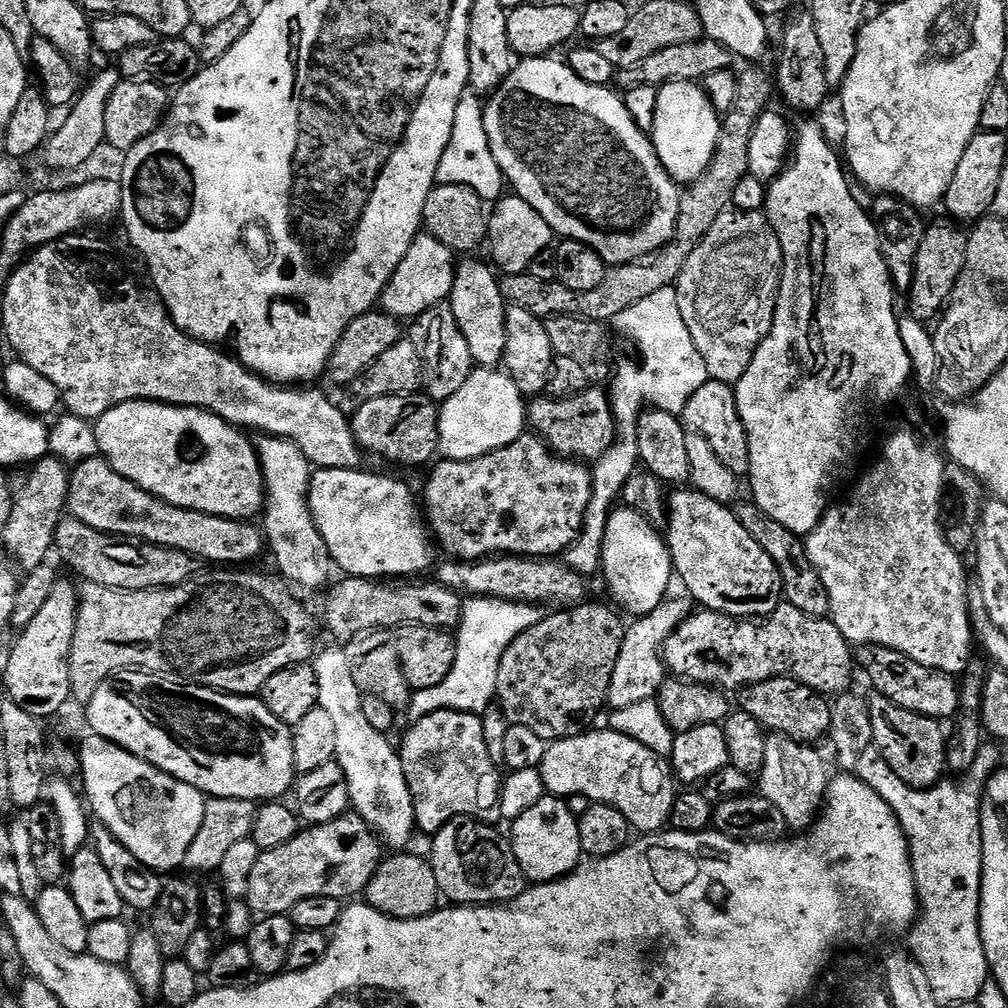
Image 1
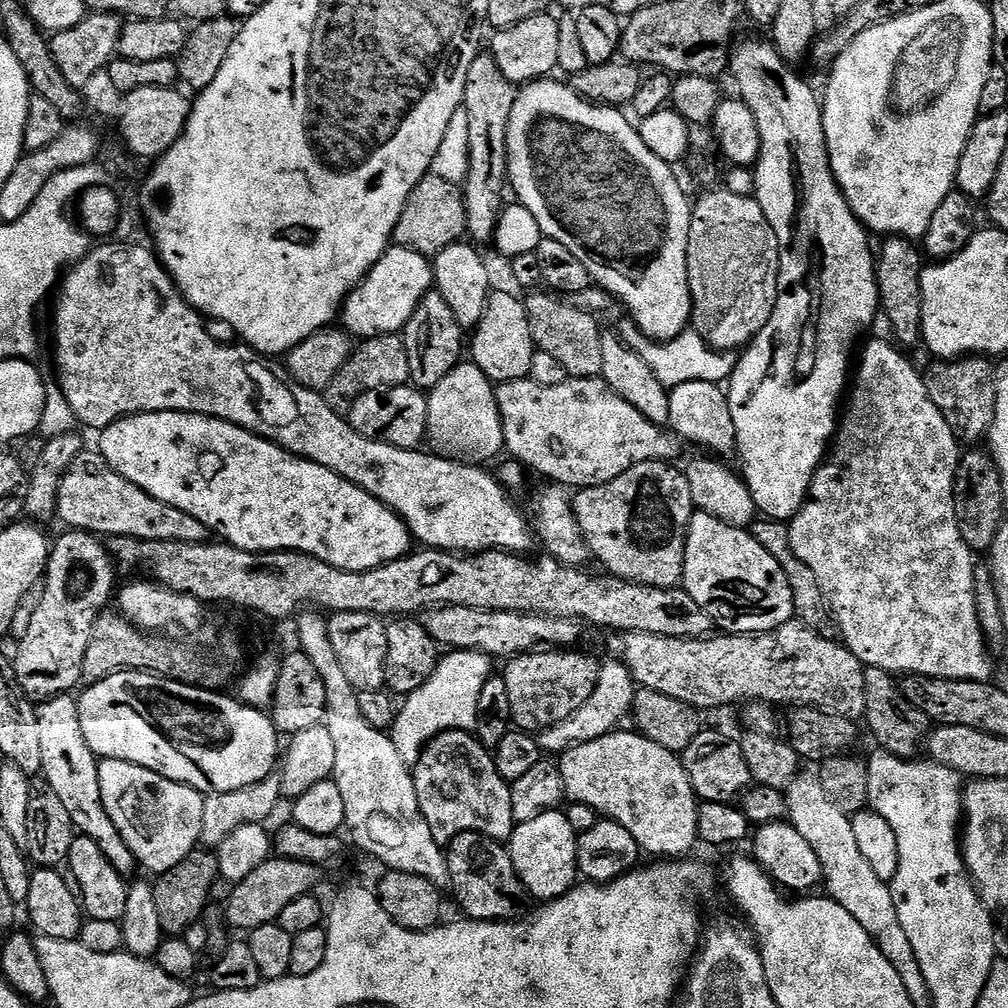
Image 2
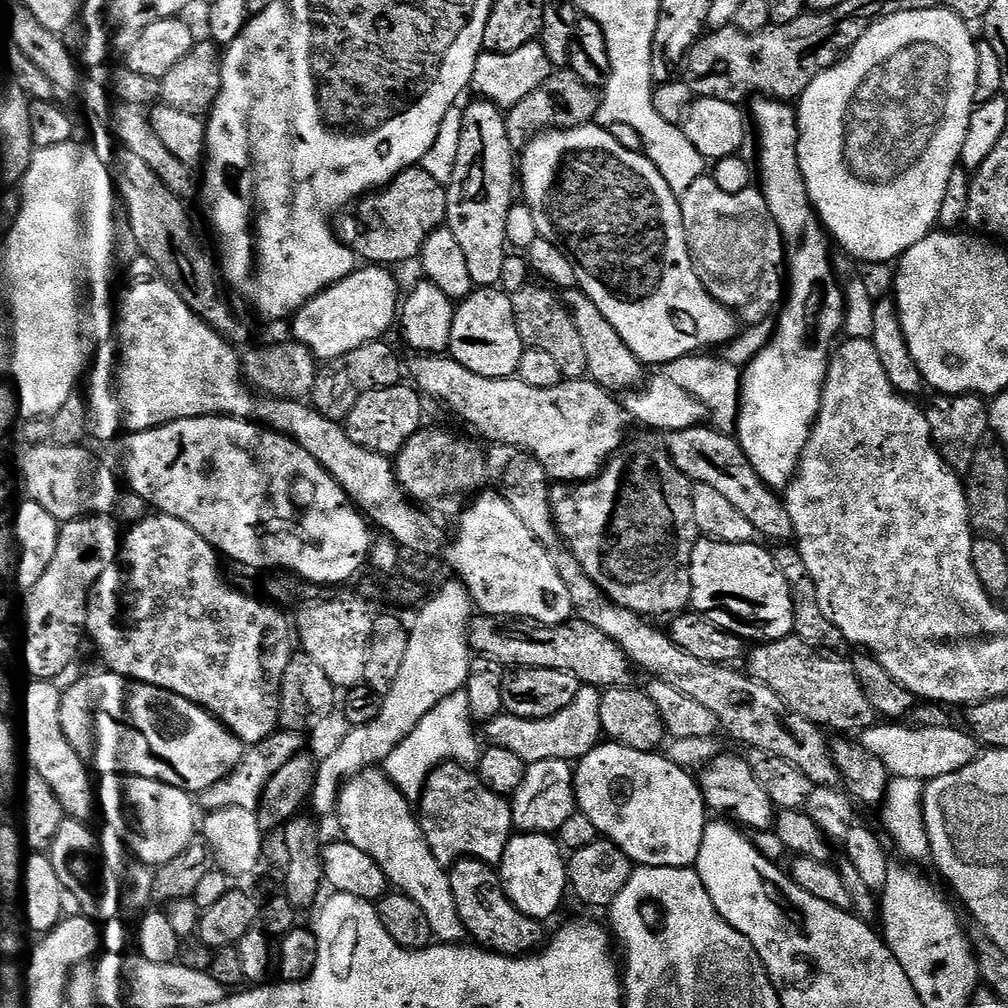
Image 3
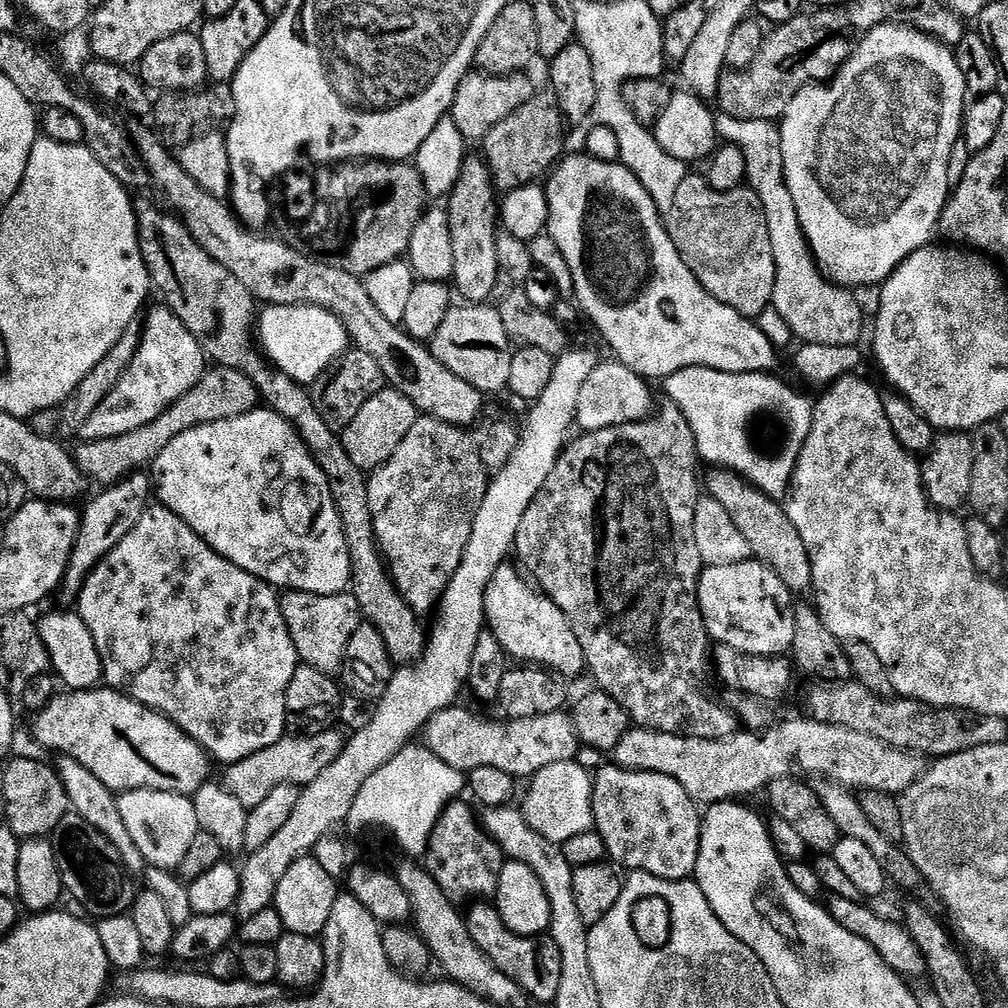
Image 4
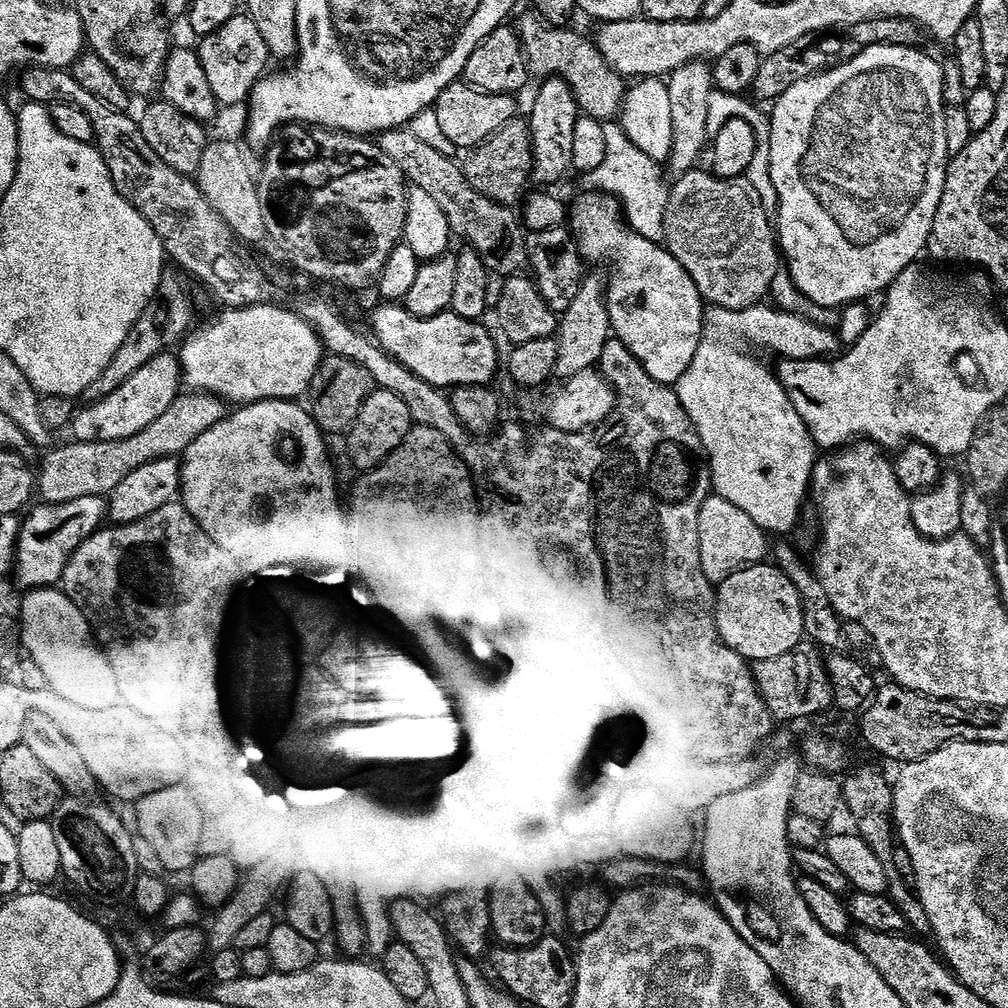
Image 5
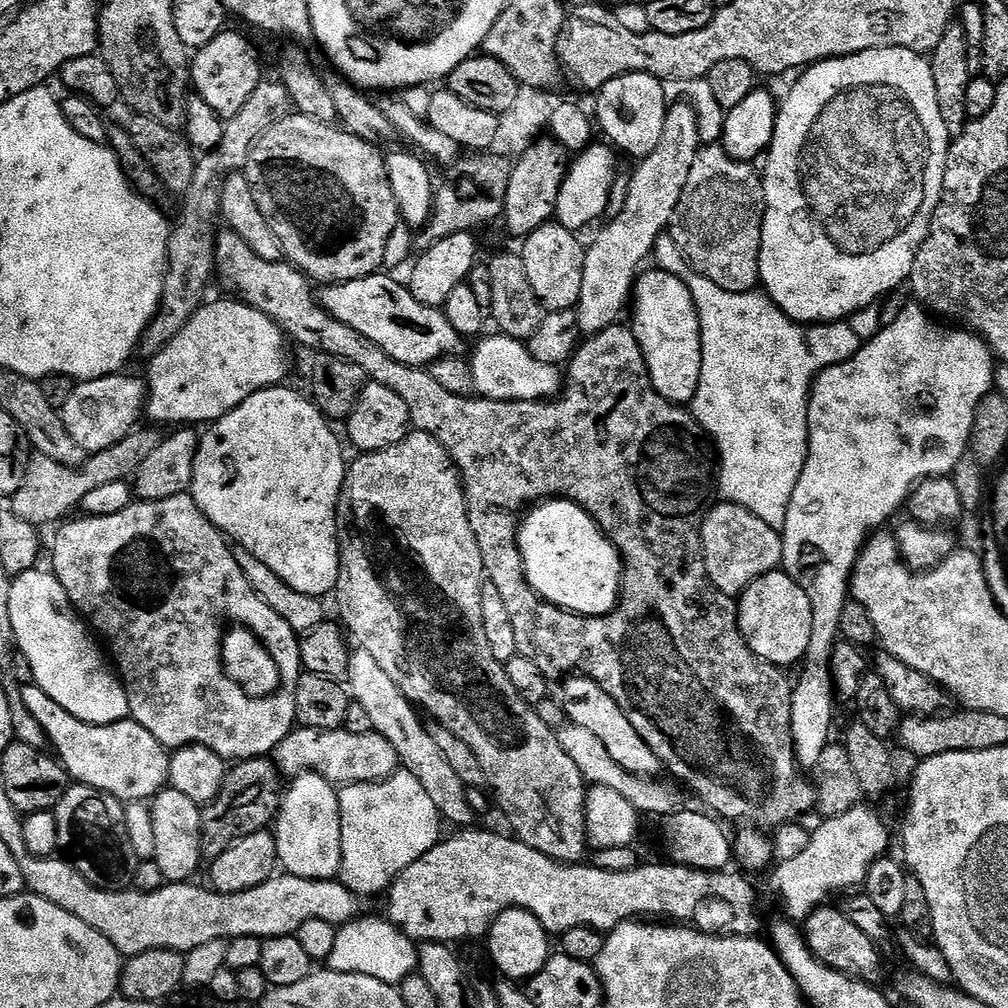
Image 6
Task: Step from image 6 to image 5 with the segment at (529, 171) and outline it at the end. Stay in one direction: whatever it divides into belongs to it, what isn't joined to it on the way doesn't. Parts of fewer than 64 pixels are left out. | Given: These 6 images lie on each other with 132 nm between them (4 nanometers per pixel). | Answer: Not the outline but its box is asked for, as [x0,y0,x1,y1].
[528,77,580,184]

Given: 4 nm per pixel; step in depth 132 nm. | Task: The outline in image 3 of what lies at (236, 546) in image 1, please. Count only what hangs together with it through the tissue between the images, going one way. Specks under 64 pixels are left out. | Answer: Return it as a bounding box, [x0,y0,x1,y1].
[22,443,146,522]

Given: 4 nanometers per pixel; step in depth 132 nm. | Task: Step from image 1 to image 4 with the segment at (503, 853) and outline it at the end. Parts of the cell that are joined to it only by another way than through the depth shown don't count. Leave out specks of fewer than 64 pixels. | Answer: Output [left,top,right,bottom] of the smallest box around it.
[466,902,562,1005]

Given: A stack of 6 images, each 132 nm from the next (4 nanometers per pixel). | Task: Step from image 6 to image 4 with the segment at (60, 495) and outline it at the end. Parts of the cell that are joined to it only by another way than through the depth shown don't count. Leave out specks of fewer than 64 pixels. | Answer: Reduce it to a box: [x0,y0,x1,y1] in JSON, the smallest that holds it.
[74,366,262,486]

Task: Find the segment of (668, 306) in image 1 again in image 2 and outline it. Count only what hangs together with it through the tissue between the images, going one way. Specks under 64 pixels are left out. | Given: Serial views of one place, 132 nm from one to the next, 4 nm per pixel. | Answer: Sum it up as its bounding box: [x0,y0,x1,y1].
[618,322,738,390]

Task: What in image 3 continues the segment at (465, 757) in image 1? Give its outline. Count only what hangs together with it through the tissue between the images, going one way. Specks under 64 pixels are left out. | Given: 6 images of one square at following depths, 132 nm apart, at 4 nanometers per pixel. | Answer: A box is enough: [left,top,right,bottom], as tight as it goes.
[418,762,514,866]

